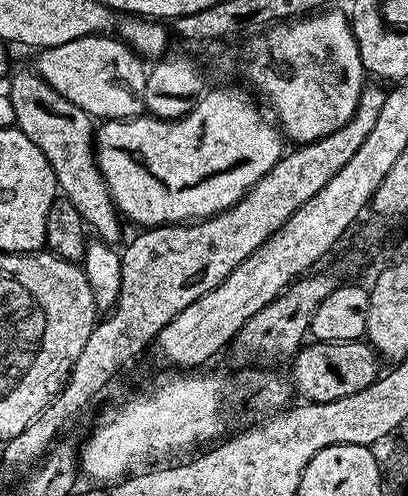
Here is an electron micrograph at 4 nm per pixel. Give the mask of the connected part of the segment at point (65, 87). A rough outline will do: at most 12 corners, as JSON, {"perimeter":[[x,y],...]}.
{"perimeter":[[115,36],[45,46],[34,63],[96,120],[145,113],[145,59]]}

